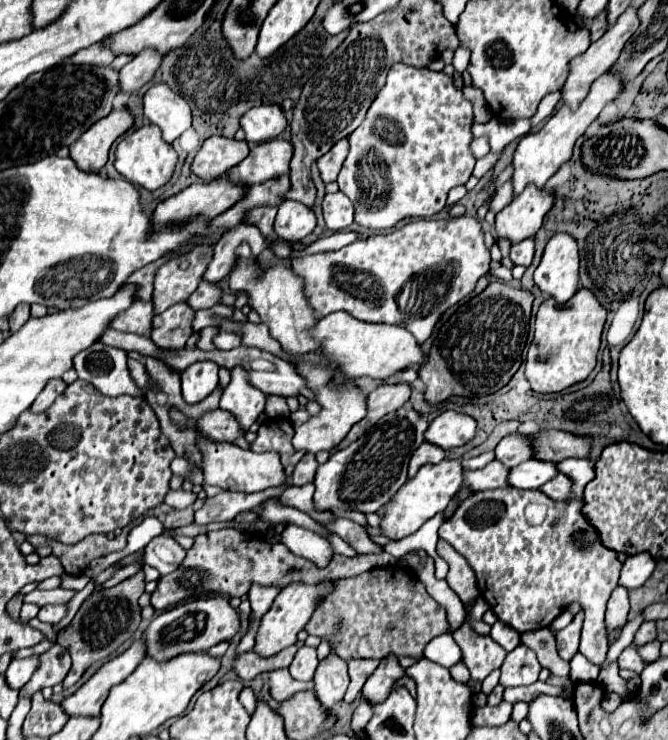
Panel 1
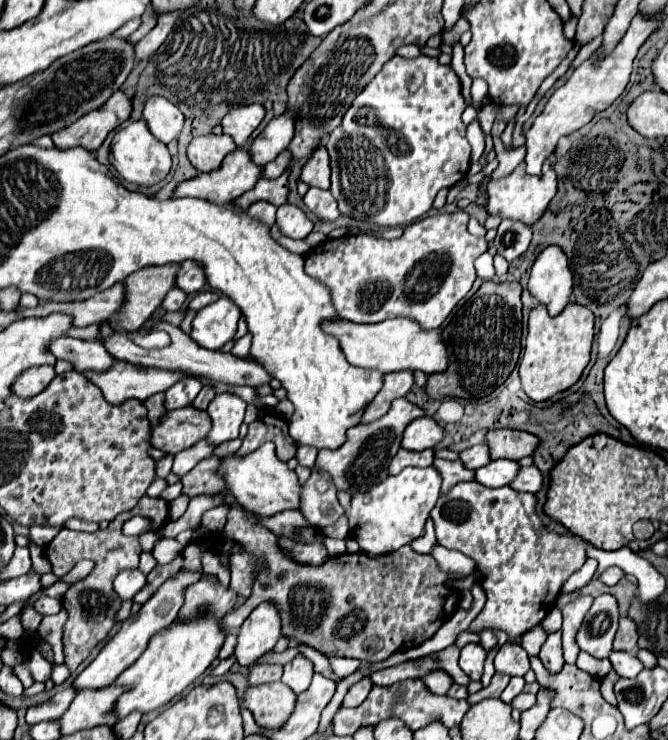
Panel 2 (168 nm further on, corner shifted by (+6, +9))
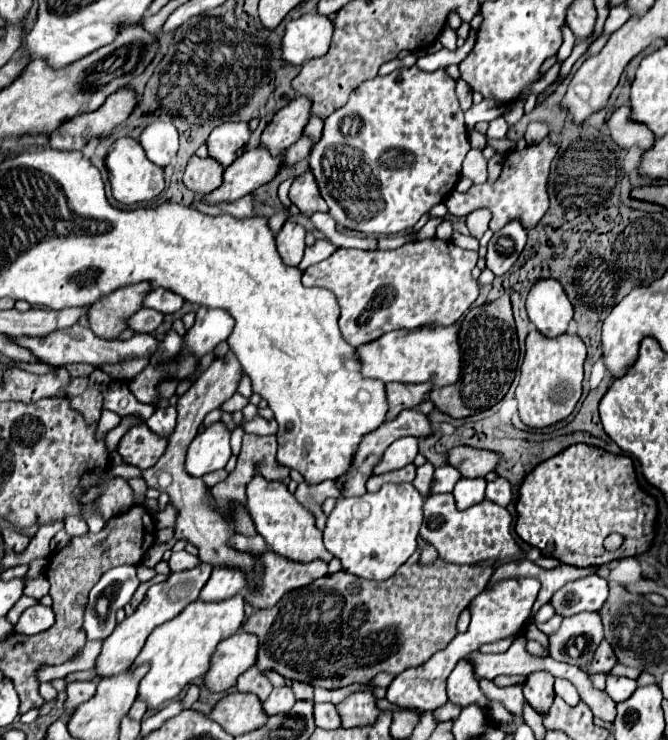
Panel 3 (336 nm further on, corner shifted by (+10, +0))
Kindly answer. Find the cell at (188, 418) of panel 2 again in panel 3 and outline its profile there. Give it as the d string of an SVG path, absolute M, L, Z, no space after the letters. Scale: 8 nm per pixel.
M138 423L120 439L116 451L124 463L148 469L158 461L160 453L164 453L164 445L166 437L156 437L154 433L148 433L146 423Z

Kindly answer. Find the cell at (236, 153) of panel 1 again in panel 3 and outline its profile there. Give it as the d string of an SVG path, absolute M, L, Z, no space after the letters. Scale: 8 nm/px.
M194 155L184 171L184 185L198 195L206 195L222 185L222 173L222 165L212 161L212 157L200 159Z

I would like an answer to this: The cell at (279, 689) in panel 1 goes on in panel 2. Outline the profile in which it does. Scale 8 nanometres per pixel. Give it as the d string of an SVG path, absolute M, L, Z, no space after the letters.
M254 664L250 668L250 674L248 674L248 680L252 686L278 682L280 678L282 678L282 666L280 664Z

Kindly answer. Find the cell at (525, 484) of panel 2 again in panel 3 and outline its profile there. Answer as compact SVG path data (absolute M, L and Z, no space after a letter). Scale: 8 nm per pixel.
M502 477L500 479L494 479L486 485L486 499L496 503L496 505L502 505L506 507L512 499L512 489L508 485L508 481L504 481Z

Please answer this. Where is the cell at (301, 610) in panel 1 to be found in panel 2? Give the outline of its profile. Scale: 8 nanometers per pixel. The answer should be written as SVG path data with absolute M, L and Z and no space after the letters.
M272 602L256 606L244 620L238 632L238 644L234 656L240 666L252 666L264 652L272 650L282 636L280 612Z

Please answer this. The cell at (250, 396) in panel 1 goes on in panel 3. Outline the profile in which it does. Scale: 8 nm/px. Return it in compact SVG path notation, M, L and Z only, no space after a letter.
M218 421L198 433L198 437L190 443L184 471L192 477L202 477L206 473L224 469L230 455L230 431Z

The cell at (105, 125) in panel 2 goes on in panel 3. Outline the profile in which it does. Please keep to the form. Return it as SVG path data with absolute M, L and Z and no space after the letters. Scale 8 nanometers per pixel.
M118 89L100 109L96 109L96 113L84 113L60 125L60 129L50 135L50 147L60 151L82 149L90 139L100 139L100 135L112 131L116 125L126 121L134 107L134 89Z

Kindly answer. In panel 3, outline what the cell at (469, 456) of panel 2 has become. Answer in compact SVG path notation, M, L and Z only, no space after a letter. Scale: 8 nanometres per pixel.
M450 465L438 467L434 471L430 495L434 495L434 493L450 493L454 489L454 485L456 485L458 479L460 479L460 473L456 473L456 469L452 469Z

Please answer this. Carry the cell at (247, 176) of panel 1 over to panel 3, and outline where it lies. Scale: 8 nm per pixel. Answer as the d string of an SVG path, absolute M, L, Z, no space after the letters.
M296 95L274 119L266 125L262 133L262 145L270 149L272 155L280 155L292 143L296 143L310 119L312 99L304 95Z

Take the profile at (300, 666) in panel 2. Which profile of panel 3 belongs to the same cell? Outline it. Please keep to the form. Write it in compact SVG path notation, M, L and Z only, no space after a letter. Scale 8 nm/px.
M290 687L272 689L272 693L266 697L266 701L262 701L262 711L268 717L272 717L272 715L278 715L278 713L288 713L288 709L292 709L294 703L296 703L296 699L292 697Z

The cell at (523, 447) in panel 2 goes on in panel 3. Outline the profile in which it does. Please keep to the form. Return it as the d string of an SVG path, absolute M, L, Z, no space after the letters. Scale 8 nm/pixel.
M454 447L446 453L446 463L456 467L462 477L484 477L496 467L496 453L472 447Z

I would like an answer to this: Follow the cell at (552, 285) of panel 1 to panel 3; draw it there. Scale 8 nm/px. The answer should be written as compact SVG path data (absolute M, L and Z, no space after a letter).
M554 279L538 281L526 301L528 317L544 337L558 337L566 333L572 321L574 309L568 301L562 285Z

